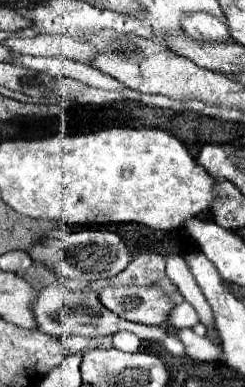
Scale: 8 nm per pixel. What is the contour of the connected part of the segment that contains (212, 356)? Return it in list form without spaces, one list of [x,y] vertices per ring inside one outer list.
[[[181,329],[179,339],[185,345],[185,353],[195,361],[217,361],[221,357],[221,347],[207,337],[195,335],[191,329]]]

